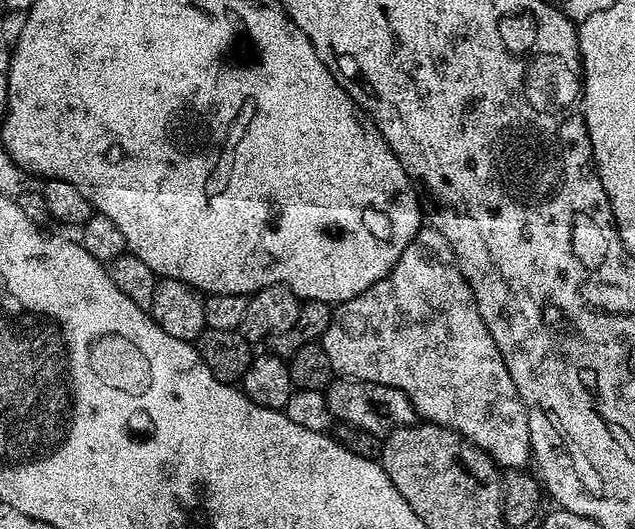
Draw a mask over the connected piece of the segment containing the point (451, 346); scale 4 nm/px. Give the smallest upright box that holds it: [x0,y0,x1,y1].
[320,227,531,471]

